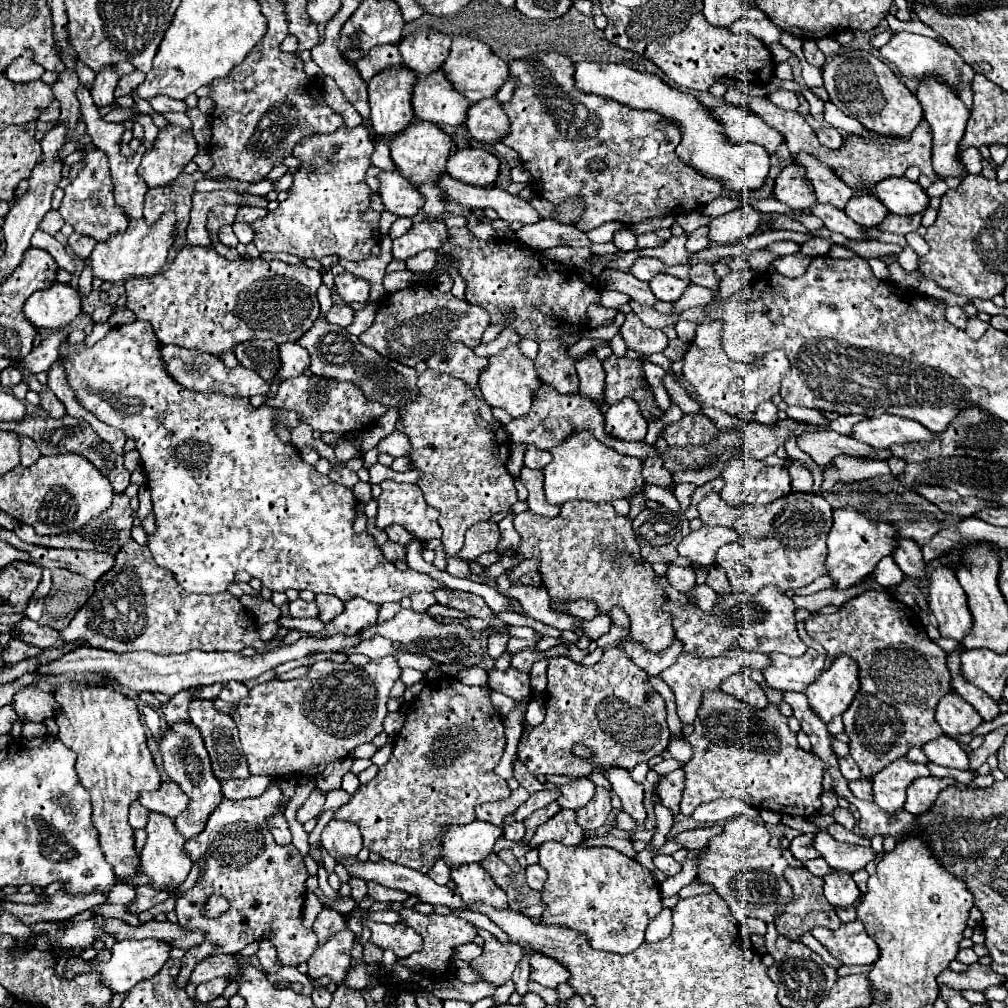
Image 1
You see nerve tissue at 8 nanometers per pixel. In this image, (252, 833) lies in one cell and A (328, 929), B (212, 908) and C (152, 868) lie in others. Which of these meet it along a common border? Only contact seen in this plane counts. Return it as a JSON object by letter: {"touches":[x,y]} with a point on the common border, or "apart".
{"A":{"touches":[315,936]},"B":{"touches":[219,915]},"C":{"touches":[187,852]}}

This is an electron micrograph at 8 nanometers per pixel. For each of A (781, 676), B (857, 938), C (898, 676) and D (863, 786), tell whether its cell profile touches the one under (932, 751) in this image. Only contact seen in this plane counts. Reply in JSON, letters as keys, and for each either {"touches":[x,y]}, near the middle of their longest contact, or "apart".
{"A":"apart","B":"apart","C":{"touches":[932,739]},"D":"apart"}

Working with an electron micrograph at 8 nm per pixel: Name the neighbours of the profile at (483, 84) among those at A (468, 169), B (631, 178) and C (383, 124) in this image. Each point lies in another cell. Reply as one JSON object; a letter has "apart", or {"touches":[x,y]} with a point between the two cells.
{"A":"apart","B":{"touches":[508,69]},"C":"apart"}

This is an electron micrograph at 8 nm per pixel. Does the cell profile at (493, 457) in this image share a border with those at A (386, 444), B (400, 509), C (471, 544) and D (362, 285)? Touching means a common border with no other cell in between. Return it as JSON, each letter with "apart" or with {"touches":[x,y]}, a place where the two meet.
{"A":{"touches":[409,442]},"B":{"touches":[432,507]},"C":{"touches":[463,539]},"D":"apart"}

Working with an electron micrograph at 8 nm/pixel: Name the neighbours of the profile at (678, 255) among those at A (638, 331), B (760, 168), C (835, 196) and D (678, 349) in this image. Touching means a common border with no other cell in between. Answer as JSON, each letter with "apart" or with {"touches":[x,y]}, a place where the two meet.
{"A":"apart","B":"apart","C":"apart","D":"apart"}

